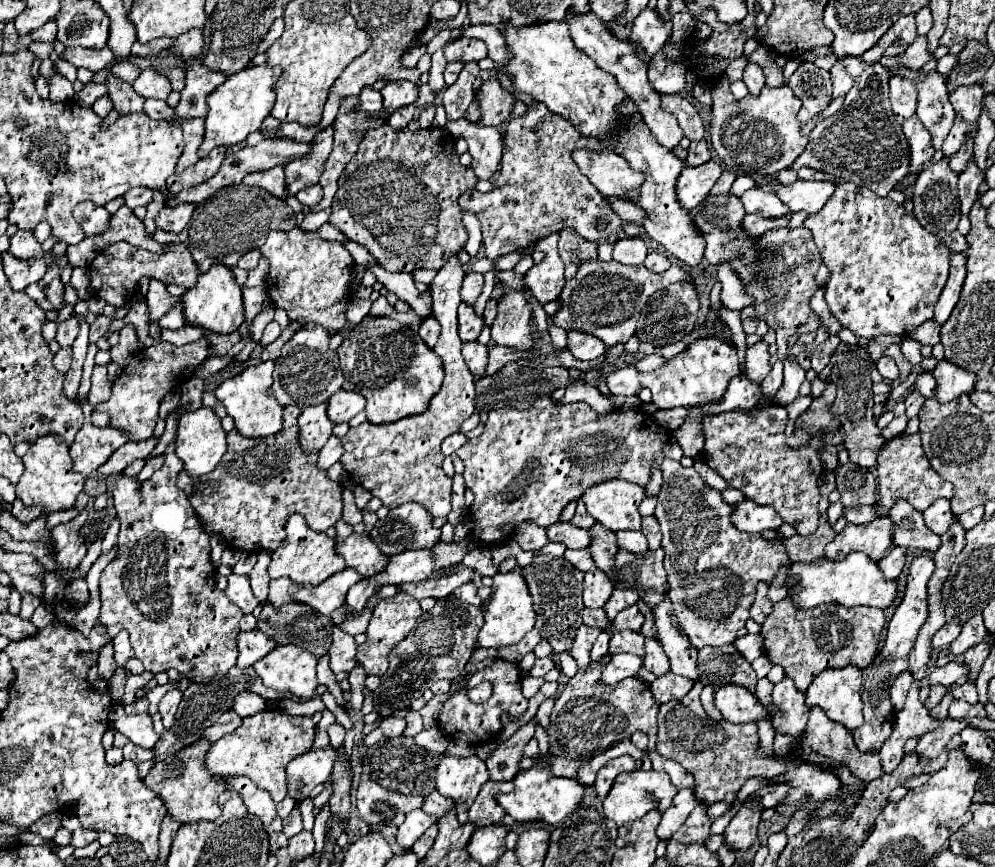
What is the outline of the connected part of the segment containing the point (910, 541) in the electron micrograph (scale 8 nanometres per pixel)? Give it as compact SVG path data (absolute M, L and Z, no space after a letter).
M905 500L891 508L889 518L895 522L895 544L911 550L935 552L941 546L941 538L925 528L923 514L911 508Z

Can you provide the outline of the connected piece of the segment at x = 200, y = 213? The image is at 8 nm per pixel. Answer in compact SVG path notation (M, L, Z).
M239 184L227 186L209 200L205 200L203 204L197 204L191 216L191 224L187 224L187 228L177 236L179 242L191 248L199 274L203 274L209 270L209 266L219 262L225 264L227 268L233 268L239 256L243 256L249 250L261 248L271 230L291 228L295 228L295 212L285 204L285 200L271 196L261 188Z

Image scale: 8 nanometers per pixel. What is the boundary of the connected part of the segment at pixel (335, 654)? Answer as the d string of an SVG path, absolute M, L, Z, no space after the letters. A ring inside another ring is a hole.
M333 626L333 644L329 650L329 666L335 674L351 672L357 664L355 660L357 644L353 636L345 636L343 630Z

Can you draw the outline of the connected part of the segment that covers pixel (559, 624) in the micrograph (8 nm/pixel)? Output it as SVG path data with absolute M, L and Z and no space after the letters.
M535 556L533 562L523 568L523 578L527 582L529 594L533 598L533 606L537 612L535 628L539 628L541 638L545 638L555 654L569 652L575 640L575 630L583 624L583 572L575 566L567 564L563 556Z

